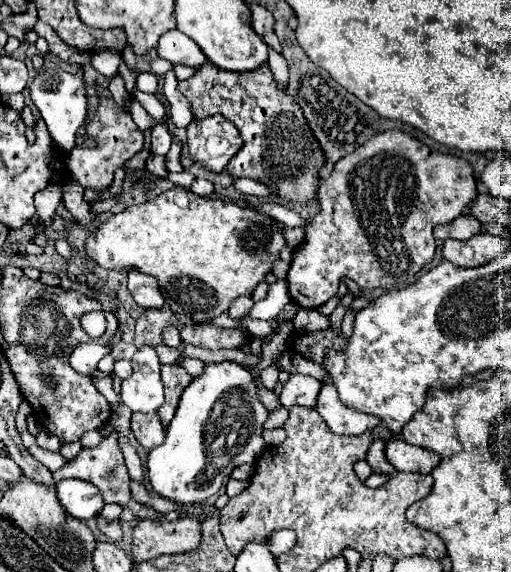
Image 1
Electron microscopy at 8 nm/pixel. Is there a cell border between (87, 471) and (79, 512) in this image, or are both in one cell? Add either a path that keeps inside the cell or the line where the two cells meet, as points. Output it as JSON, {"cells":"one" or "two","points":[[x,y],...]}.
{"cells":"two","points":[[57,482],[69,478],[88,481],[88,483],[96,486],[97,490],[100,490],[101,498],[105,504]]}

